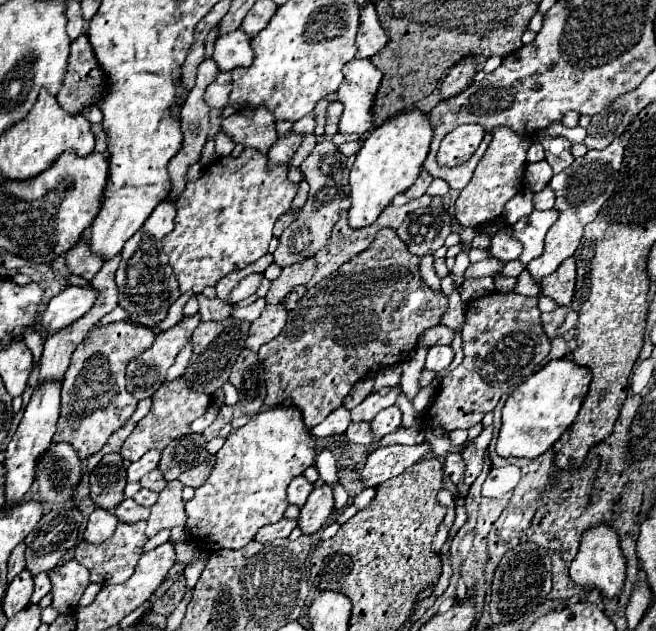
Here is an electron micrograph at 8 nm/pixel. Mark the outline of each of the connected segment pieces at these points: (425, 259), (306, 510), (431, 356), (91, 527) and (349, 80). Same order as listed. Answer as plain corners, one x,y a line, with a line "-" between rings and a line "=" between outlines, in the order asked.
426,255
421,257
419,272
420,276
426,283
433,283
434,285
427,285
432,288
432,290
436,290
437,292
441,292
441,283
440,279
436,276
436,273
433,268
434,257
432,255
=
322,484
318,488
312,490
312,494
308,496
306,504
300,508
300,516
296,518
298,528
302,530
302,534
314,534
318,532
326,518
330,516
334,508
334,498
332,498
332,486
330,484
=
432,346
428,348
426,368
432,372
442,372
452,364
452,360
454,360
454,352
450,346
=
96,508
88,518
88,524
84,530
84,540
90,544
102,544
104,540
110,540
112,532
116,530
116,524
118,524
118,520
114,514
110,514
108,510
=
370,60
344,64
344,82
336,96
344,104
338,130
342,134
364,134
372,128
372,100
380,86
382,72

